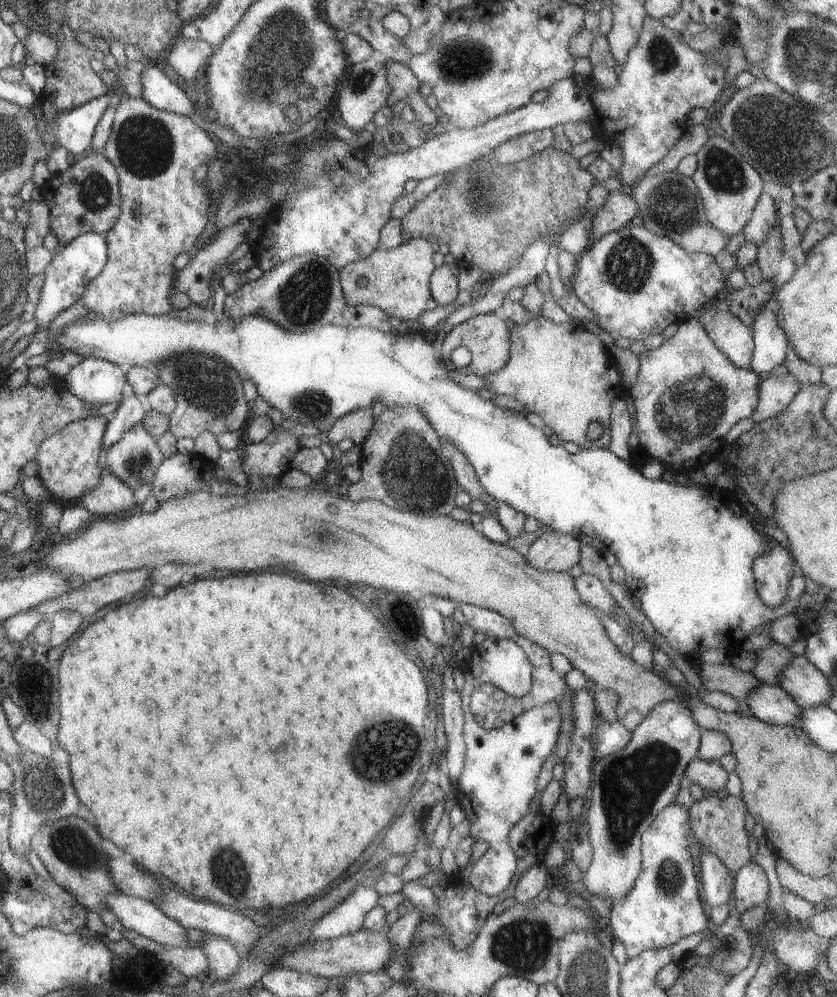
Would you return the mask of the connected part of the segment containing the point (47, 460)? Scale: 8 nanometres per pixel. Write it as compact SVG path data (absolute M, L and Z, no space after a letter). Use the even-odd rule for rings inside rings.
M94 412L87 418L71 421L39 444L35 456L37 474L42 486L49 492L49 501L62 507L76 505L83 494L97 486L103 471L97 466L97 461L107 422L103 415Z

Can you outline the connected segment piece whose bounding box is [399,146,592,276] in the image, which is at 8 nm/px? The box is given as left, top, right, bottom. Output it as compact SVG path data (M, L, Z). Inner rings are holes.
M547 147L530 157L507 164L487 164L485 168L457 168L445 172L445 180L437 184L425 198L418 200L399 219L403 241L424 238L431 244L445 244L454 260L473 264L481 272L505 274L517 264L523 250L539 236L555 230L559 224L573 220L586 207L587 191L592 176L582 169L569 153Z

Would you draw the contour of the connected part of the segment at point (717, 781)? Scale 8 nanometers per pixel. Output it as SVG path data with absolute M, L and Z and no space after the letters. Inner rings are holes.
M694 757L685 766L682 780L698 785L704 794L714 794L725 786L727 774L728 772L719 766L718 761L709 760L707 762L707 760L699 760Z

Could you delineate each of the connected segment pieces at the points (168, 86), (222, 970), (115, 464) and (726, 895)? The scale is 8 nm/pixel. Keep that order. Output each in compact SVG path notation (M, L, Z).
M146 63L146 68L141 72L141 98L157 110L177 113L180 115L191 116L194 113L193 98L188 94L180 84L171 82L161 67L157 63Z
M207 933L207 938L201 940L200 949L207 958L210 977L225 980L235 974L242 955L231 944L227 944L220 936Z
M140 423L134 424L127 432L123 432L123 436L117 442L105 450L105 454L103 454L105 456L104 470L117 476L117 480L121 480L133 492L141 487L147 488L151 484L155 468L164 459L155 442L156 438L147 434Z
M701 850L699 861L703 904L707 904L709 908L716 908L730 901L733 875L721 864L719 858L709 850Z

